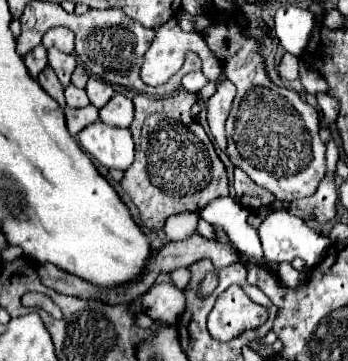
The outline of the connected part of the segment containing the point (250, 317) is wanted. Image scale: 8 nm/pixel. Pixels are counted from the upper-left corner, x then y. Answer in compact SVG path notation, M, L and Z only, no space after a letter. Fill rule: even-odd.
M240 285L220 293L208 315L208 331L218 341L230 341L244 329L254 329L266 321L266 309L248 299Z

